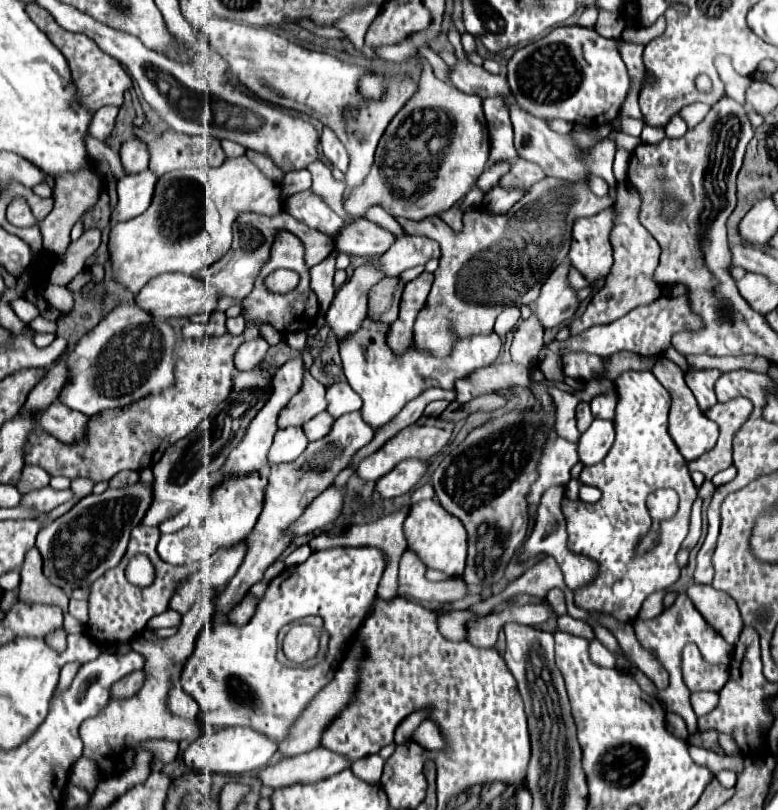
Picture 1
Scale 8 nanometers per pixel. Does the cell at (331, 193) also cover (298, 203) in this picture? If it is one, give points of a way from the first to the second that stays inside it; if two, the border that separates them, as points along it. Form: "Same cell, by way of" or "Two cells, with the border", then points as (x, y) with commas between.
Two cells, with the border (311, 189), (316, 195), (318, 195), (319, 198), (323, 199), (331, 207), (331, 209), (336, 214), (338, 214), (338, 216), (345, 220)

